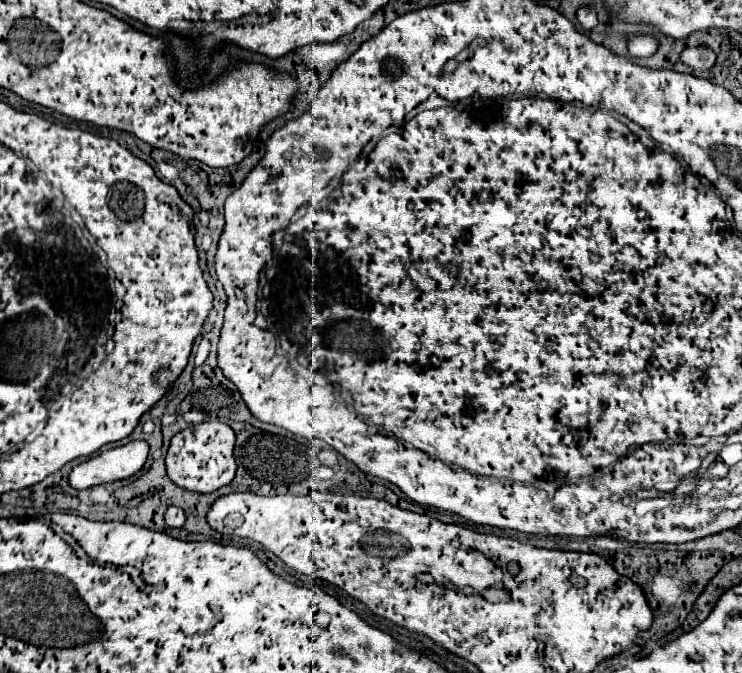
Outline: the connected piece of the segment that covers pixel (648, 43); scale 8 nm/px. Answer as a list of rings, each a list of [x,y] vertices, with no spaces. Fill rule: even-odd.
[[[637,35],[629,39],[629,53],[633,57],[651,57],[657,49],[657,41],[651,35]]]

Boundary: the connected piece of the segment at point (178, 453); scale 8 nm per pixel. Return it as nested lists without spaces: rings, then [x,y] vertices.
[[[201,423],[195,427],[187,427],[171,439],[167,451],[167,475],[169,479],[189,491],[195,493],[213,493],[223,485],[229,485],[235,477],[235,433],[225,423]]]

